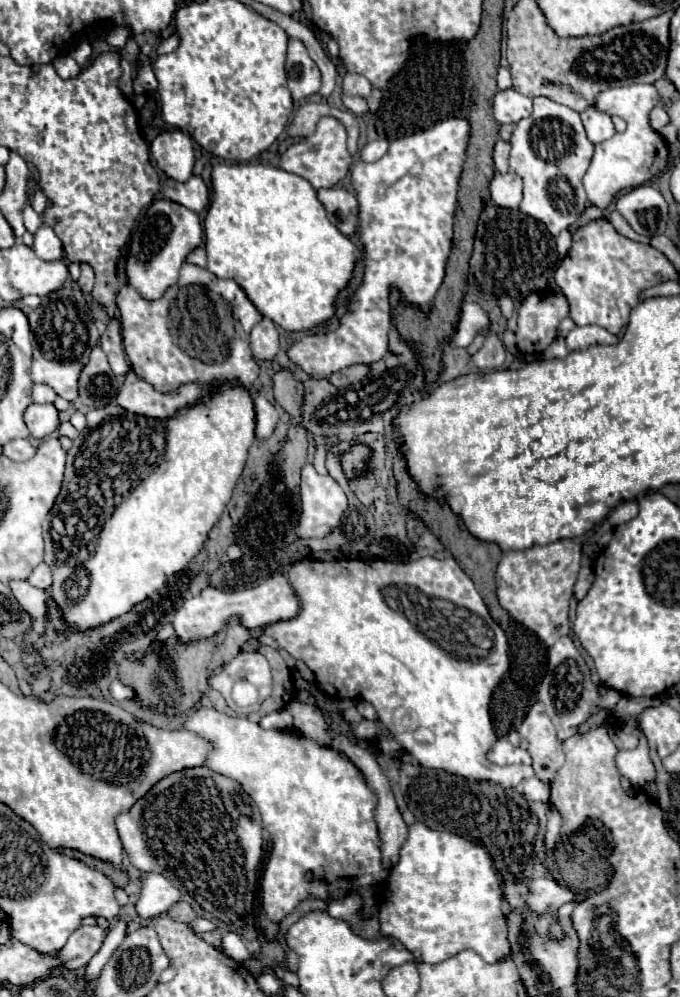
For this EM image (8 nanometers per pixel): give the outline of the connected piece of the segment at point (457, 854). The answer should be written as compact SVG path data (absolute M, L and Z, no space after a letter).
M416 822L410 826L408 838L400 850L398 864L390 870L390 882L386 900L380 906L380 932L384 936L400 940L418 962L444 962L456 956L460 950L472 948L482 956L484 962L498 962L506 954L510 954L508 938L506 938L506 916L502 912L502 890L490 860L490 854L484 846L474 844L458 834L436 832Z

